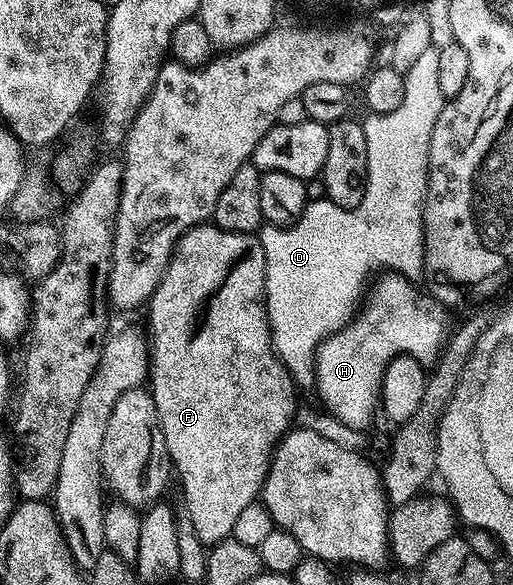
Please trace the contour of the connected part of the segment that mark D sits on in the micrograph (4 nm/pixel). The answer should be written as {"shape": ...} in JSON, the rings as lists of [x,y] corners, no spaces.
{"shape":[[[428,48],[404,74],[404,99],[400,107],[387,113],[370,113],[368,119],[362,121],[368,143],[368,175],[360,207],[345,209],[325,199],[311,201],[294,225],[263,224],[260,230],[266,264],[266,314],[270,320],[270,342],[295,382],[314,381],[314,358],[319,344],[350,323],[367,284],[366,276],[373,269],[403,275],[423,272],[422,206],[426,203],[426,180],[430,174],[428,147],[432,127],[436,127],[436,119],[444,104],[436,72],[438,64],[438,50]]]}

